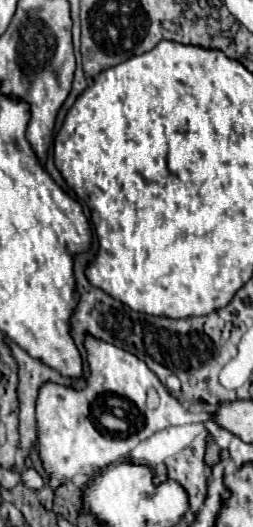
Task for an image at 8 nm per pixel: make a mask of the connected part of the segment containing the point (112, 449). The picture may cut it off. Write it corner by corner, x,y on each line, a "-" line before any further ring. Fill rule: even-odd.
92,336
86,338
86,350
88,350
88,362
90,362
90,378
88,386
84,390
74,390
74,388
64,388
58,384
44,384
38,402
36,402
36,422
38,422
38,452
40,460
44,466
44,472
48,476
48,482
44,482
44,488
40,490
40,500
46,506
46,510
52,510
52,500
54,500
54,490
76,476
88,476
108,464
118,462
118,458
124,458
130,454
134,446
138,446
142,440
150,438
152,434
178,426
178,424
188,424
188,422
208,422
214,418
216,406
192,406
184,408
174,396
168,394
168,390
162,386
162,382
156,378
156,374
134,354
120,350
108,342
96,340
-
154,388
160,396
158,406
152,410
146,406
146,392

